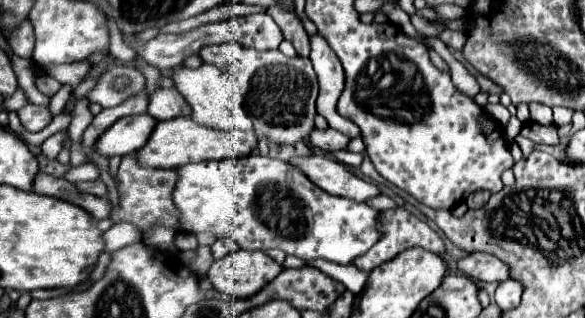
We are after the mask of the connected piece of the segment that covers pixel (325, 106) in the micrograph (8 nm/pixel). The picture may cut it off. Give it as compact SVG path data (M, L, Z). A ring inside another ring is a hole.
M315 34L311 36L311 62L319 76L319 96L317 96L317 112L327 120L327 124L333 130L339 130L347 134L349 138L355 138L361 134L359 126L355 122L343 118L337 114L335 104L339 94L345 86L345 74L339 58L333 54L333 50L327 46L325 38Z

